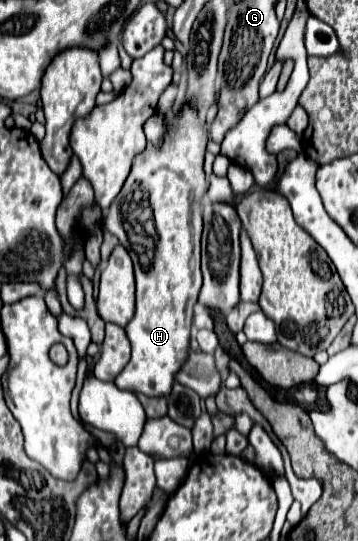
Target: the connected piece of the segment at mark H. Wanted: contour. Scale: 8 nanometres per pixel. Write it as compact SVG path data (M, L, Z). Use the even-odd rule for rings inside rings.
M179 105L177 111L171 117L167 117L167 123L169 131L163 139L161 149L153 149L153 145L147 145L145 155L141 155L141 159L137 159L137 163L133 165L133 171L129 173L125 187L121 189L121 193L117 195L105 217L105 227L119 239L119 243L131 255L137 281L135 315L125 325L125 333L131 343L131 361L125 365L125 369L117 375L113 383L119 389L141 391L147 397L167 397L175 383L175 375L179 373L189 355L193 305L197 303L197 295L201 289L201 269L199 269L201 229L203 229L201 197L209 187L207 177L203 173L205 145L209 139L203 115L195 107ZM143 255L153 255L149 267L141 263Z

